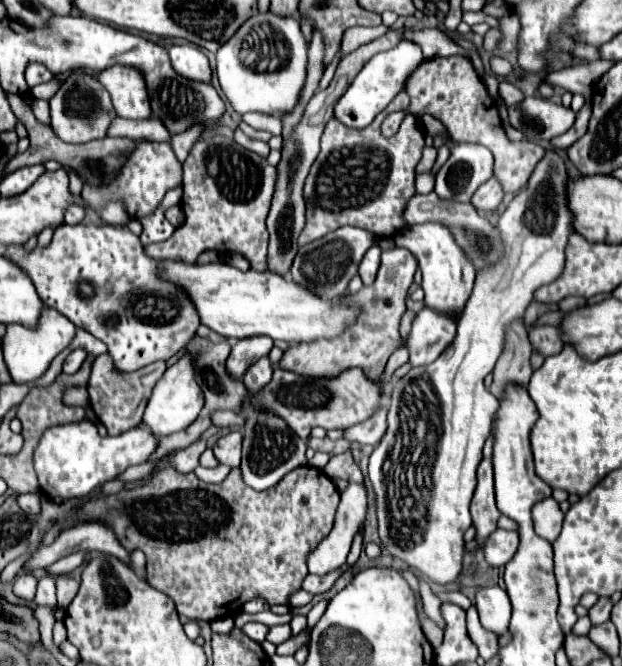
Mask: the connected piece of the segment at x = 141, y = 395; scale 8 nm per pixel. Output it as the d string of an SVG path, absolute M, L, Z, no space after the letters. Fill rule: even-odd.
M96 358L92 364L90 380L88 380L88 394L90 394L90 406L100 418L100 422L106 426L110 436L118 436L130 428L136 428L142 422L142 414L146 408L146 402L150 398L150 392L154 384L162 378L166 370L164 362L152 362L136 372L124 372L116 376L112 372L112 366L104 358Z

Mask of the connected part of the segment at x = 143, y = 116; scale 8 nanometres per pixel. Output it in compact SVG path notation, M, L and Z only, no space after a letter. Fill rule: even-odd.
M108 68L100 72L98 80L110 92L114 100L116 114L128 120L148 120L150 118L150 102L146 96L146 84L142 84L142 76L132 68Z

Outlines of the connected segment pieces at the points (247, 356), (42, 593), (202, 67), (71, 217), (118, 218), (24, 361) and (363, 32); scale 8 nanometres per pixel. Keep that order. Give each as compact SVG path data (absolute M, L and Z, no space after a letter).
M252 336L250 340L238 340L226 360L226 372L234 380L242 380L246 370L260 358L268 356L272 350L272 340L268 336Z
M46 574L44 578L40 578L40 582L38 582L38 592L36 592L36 604L38 606L52 606L54 608L54 617L56 620L62 620L62 624L64 624L64 611L61 611L57 607L56 600L56 584L54 584L54 576L50 576L50 574Z
M172 46L168 50L170 60L172 60L172 68L180 74L186 76L190 80L202 80L202 82L210 82L212 70L208 64L208 58L196 48L196 46Z
M70 204L64 212L64 222L66 224L78 224L78 222L82 222L82 218L84 218L84 208L82 206Z
M114 202L114 204L108 204L104 210L100 210L98 212L100 214L100 218L104 220L104 222L108 222L108 224L114 224L114 226L118 226L118 224L128 224L128 216L126 216L126 210L122 208L122 204L118 204L118 202Z
M46 308L46 312L42 312L42 324L38 324L38 328L34 332L30 332L28 328L18 328L18 326L10 324L6 336L2 338L2 344L4 344L4 362L6 362L14 382L26 384L26 382L40 378L48 370L50 362L64 348L70 346L74 336L76 336L76 326L60 312L54 312L52 308Z
M382 24L376 26L376 28L350 28L346 34L344 34L344 40L342 40L342 52L340 52L340 58L348 56L350 52L354 52L356 48L384 36L388 32L388 28L384 28Z

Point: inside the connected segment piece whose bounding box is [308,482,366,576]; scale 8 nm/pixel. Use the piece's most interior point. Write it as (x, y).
(332, 553)

